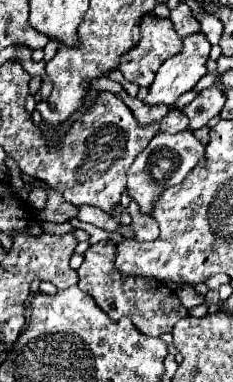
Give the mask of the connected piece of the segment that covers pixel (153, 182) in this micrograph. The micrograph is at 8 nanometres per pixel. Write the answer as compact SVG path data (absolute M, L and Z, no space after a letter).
M181 131L175 135L159 133L155 135L149 145L137 155L133 165L127 171L127 195L139 205L139 211L143 215L149 215L153 211L155 201L161 197L161 193L185 179L185 175L203 159L205 147L199 143L199 139L191 131Z

